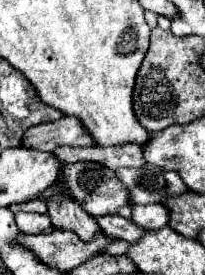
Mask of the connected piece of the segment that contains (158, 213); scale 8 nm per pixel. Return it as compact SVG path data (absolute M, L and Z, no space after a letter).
M133 205L133 221L139 227L145 227L147 231L157 231L165 225L169 225L169 211L165 205Z

